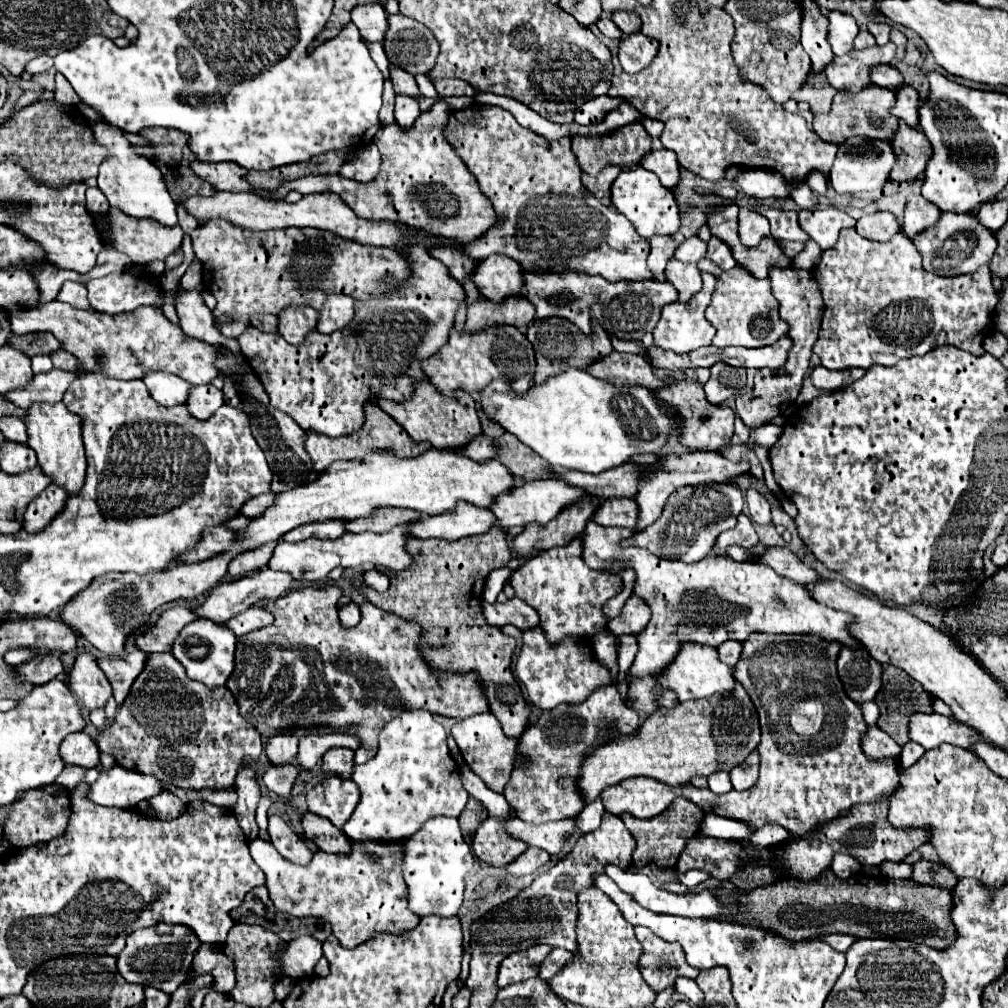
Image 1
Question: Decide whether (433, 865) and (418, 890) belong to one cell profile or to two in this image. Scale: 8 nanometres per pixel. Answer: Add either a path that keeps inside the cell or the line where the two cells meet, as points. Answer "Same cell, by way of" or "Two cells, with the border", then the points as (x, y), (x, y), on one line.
Same cell, by way of (426, 874)

